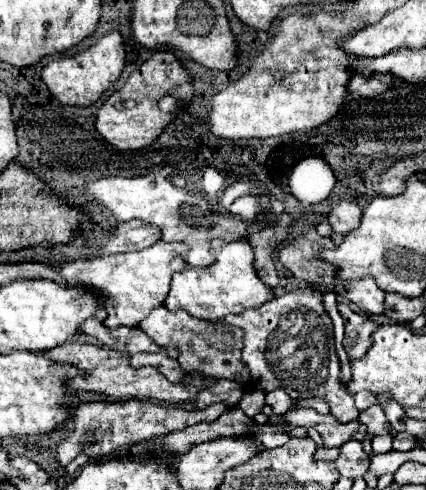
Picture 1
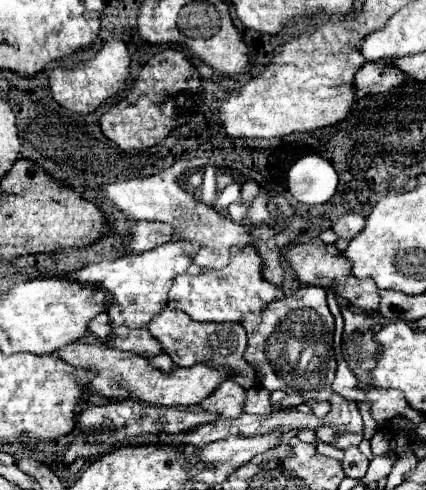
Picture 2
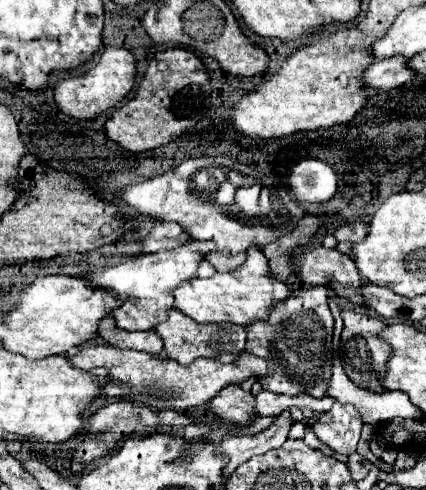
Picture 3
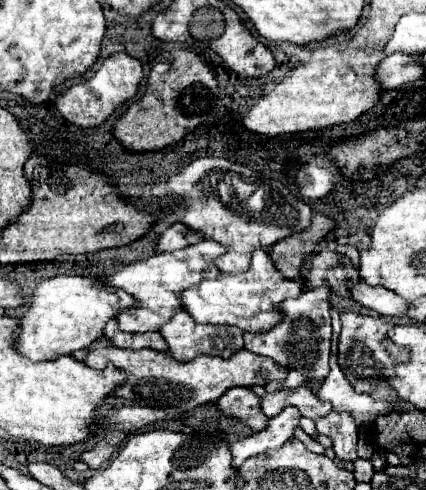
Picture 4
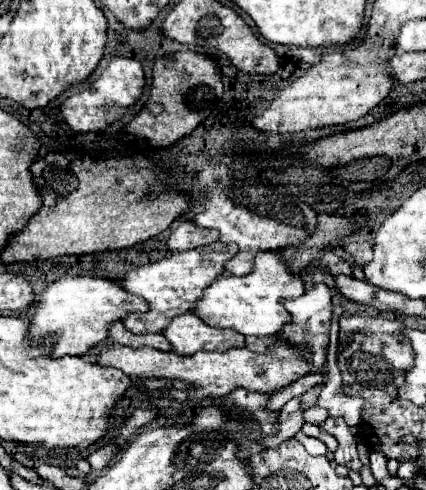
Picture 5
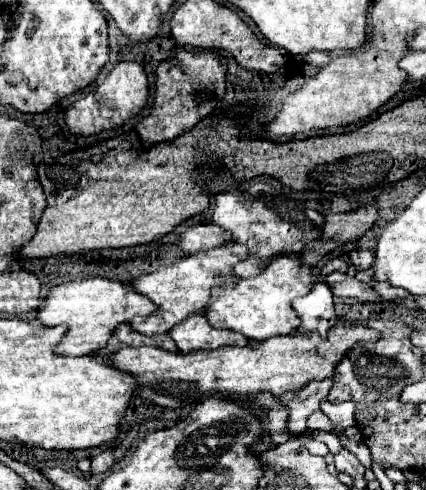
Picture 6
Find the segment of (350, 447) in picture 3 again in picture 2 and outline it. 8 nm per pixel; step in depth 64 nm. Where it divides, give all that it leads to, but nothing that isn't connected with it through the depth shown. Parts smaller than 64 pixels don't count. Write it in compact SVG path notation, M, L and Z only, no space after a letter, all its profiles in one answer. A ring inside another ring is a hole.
M302 286L292 296L266 304L264 312L246 312L240 322L248 332L248 346L244 360L254 368L256 382L268 392L284 390L286 394L300 394L304 398L322 398L332 404L330 414L324 418L324 428L318 438L328 442L330 428L344 434L362 434L364 424L356 402L348 402L330 388L336 374L334 358L334 318L326 304L324 288Z

